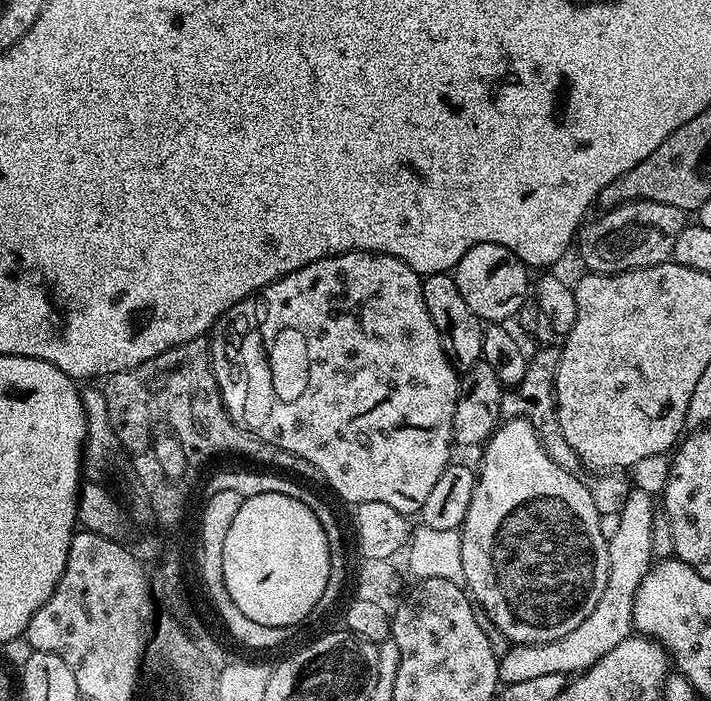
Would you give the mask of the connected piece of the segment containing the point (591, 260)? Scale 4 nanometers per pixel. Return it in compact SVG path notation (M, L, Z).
M632 200L599 214L593 215L578 233L580 260L592 274L615 274L669 263L674 242L686 223L685 209L653 200Z

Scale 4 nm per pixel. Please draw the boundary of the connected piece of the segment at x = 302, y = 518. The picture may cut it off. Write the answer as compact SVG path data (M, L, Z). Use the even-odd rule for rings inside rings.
M257 491L257 496L250 495L243 501L241 509L234 517L234 522L227 531L226 542L223 547L223 577L226 582L226 588L230 592L230 598L234 602L234 606L238 606L238 610L242 610L242 614L246 614L246 618L253 619L265 626L272 627L290 627L299 625L299 620L304 620L313 611L317 611L319 599L322 598L322 592L326 590L327 578L330 577L330 546L327 545L326 531L315 517L314 510L304 505L298 498L287 497L286 494L270 493L268 491Z

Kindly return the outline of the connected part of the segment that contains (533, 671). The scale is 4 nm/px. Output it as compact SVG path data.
M629 489L626 502L617 515L616 528L608 538L607 588L598 606L570 634L544 644L512 644L505 656L499 657L500 678L505 685L527 682L540 675L562 673L567 676L582 674L625 640L633 631L633 602L642 578L653 563L651 528L656 513L653 495L642 489Z

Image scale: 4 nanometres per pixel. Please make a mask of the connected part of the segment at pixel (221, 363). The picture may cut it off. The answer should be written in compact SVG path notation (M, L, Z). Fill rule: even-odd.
M339 252L337 256L315 260L286 274L281 280L274 281L256 295L248 296L226 310L210 333L210 343L212 370L225 410L231 414L240 412L243 427L256 439L265 445L272 444L273 449L300 455L318 466L323 483L329 484L348 504L359 506L382 502L405 514L419 513L422 502L426 502L430 495L430 489L437 484L442 470L446 470L453 459L452 415L460 393L457 369L448 361L438 330L430 318L430 310L426 310L421 273L410 270L406 262L385 256L382 252Z

